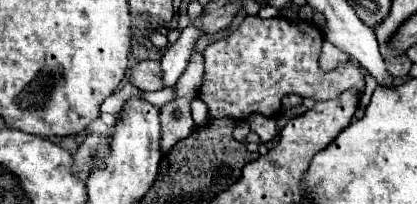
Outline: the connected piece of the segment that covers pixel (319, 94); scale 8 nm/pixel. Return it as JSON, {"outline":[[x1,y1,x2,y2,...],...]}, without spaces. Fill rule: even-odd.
{"outline":[[246,16,238,30,204,50,206,74,198,98,208,106,208,122,216,118,240,122,252,114,272,118,280,110,280,100,286,94,314,100,332,100,344,90,362,94,364,78,354,64,346,62,330,72,318,66,322,42,322,32,310,22,288,22,282,16,270,20]]}

